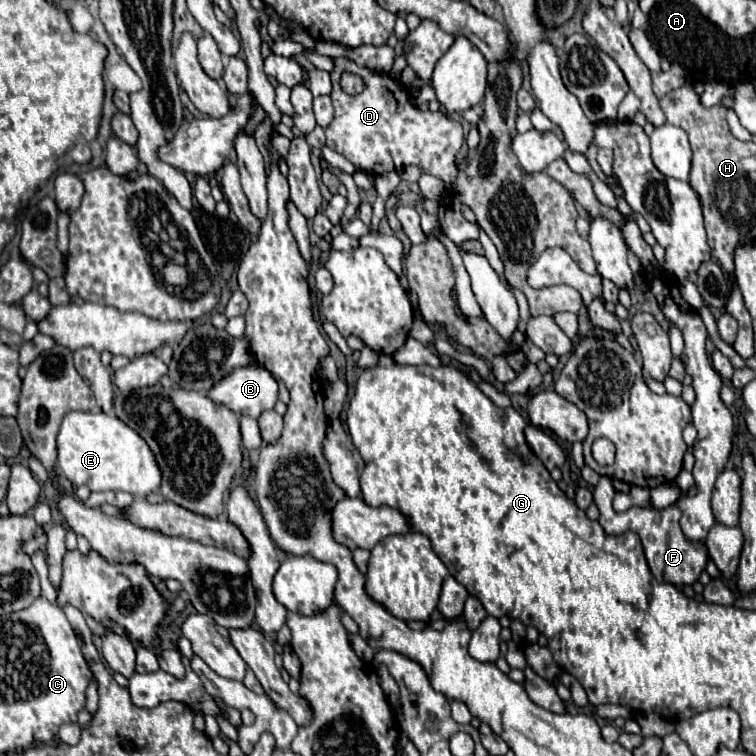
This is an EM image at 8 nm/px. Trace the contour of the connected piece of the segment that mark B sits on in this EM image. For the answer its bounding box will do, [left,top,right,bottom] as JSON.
[208,365,278,417]

